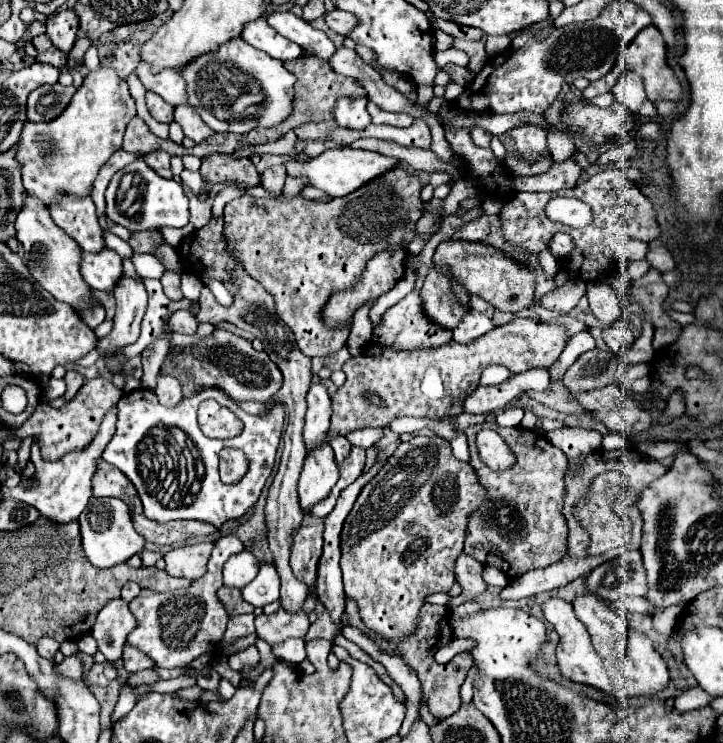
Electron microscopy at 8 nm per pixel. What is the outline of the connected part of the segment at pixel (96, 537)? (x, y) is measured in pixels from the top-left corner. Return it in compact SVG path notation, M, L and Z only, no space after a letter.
M90 498L90 504L84 508L78 518L82 534L82 550L86 558L96 568L110 568L126 562L130 556L140 554L144 548L144 536L140 536L132 526L130 508L120 498Z

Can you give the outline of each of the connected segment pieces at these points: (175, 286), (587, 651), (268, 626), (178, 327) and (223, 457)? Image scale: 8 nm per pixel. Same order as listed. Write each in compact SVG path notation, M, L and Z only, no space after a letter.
M164 272L160 282L164 284L164 294L168 298L182 296L182 292L180 292L180 274L176 274L176 272Z
M550 596L542 602L542 612L544 612L544 618L554 624L558 636L560 636L560 644L558 644L558 666L562 670L562 674L566 678L570 678L572 682L580 682L580 684L588 684L588 686L596 686L608 694L614 694L614 684L610 682L610 678L606 676L604 672L604 666L602 666L602 660L598 656L598 652L594 650L592 646L592 638L586 630L586 626L576 618L574 614L574 608L570 602L562 600L562 598L556 598L556 596Z
M282 608L276 614L256 616L256 634L270 646L276 646L288 638L300 638L308 632L308 614L288 614Z
M176 310L168 318L168 326L172 332L178 332L178 334L194 334L198 328L198 322L196 322L196 316L190 314L188 310Z
M222 450L220 452L220 478L226 484L238 482L246 474L246 458L238 450Z

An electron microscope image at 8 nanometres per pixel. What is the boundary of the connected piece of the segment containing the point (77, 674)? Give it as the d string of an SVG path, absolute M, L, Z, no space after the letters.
M76 652L76 654L68 656L68 658L64 658L64 662L58 664L56 668L58 668L58 672L60 672L62 676L68 676L68 678L80 680L80 678L82 678L82 666L84 666L84 662L80 660L80 654Z

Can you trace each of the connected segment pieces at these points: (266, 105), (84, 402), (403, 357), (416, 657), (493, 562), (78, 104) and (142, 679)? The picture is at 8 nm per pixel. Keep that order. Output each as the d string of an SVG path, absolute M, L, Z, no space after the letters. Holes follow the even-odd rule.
M234 38L224 42L212 52L196 56L190 64L184 64L180 76L186 80L186 96L188 104L192 104L202 120L216 132L236 132L244 134L258 126L274 126L280 124L290 114L290 100L294 98L294 74L290 74L284 64L268 54L256 50L242 38ZM242 96L258 96L262 98L254 104L254 110L236 112L232 110L234 102Z
M103 377L87 380L80 392L74 396L74 400L60 410L52 408L48 402L42 402L34 410L34 416L30 416L30 420L22 426L22 432L16 432L16 436L18 438L36 436L40 440L42 460L46 462L58 460L68 452L80 452L88 448L88 444L96 438L104 416L120 402L120 398L122 398L122 388L117 388L110 380Z
M516 318L504 326L496 326L488 334L480 336L472 344L458 344L450 342L442 348L422 348L414 352L396 352L396 350L384 350L378 346L366 346L362 356L350 358L342 370L346 374L344 386L338 388L336 396L332 396L332 418L330 428L326 432L326 442L330 442L334 436L346 436L352 430L362 428L382 428L394 418L414 416L414 418L442 418L442 416L458 416L462 414L464 400L478 388L478 380L484 368L492 364L506 366L512 374L526 372L534 366L548 368L552 362L558 360L558 354L564 350L568 342L568 328L558 322L542 322L532 318ZM368 394L378 394L382 400L382 406L376 406L368 402Z
M424 604L420 622L418 622L418 630L414 632L414 636L410 636L408 640L404 640L398 646L398 652L392 654L392 656L400 656L408 664L408 668L412 668L416 672L416 676L422 682L422 702L426 704L430 714L438 720L444 720L444 718L452 716L460 708L460 704L462 704L460 702L460 684L464 682L466 672L468 672L468 668L472 666L472 660L474 660L472 654L466 650L466 652L460 652L446 666L440 666L434 660L434 652L442 646L448 646L452 640L454 640L454 634L452 634L450 622L448 622L448 610L440 608L436 604Z
M484 422L478 426L470 426L466 430L466 436L472 456L470 466L476 470L480 484L488 488L488 496L492 502L486 502L470 518L464 554L470 554L484 566L500 568L508 578L516 578L528 570L558 562L566 554L566 524L562 518L562 504L566 496L566 456L544 436L522 426L502 428L496 422ZM482 428L496 430L504 438L504 442L516 454L520 454L512 468L496 472L480 460L476 434Z
M100 64L98 70L88 72L60 116L50 122L24 122L16 142L16 160L22 168L24 188L34 192L44 204L48 204L56 192L70 190L76 196L88 196L100 168L122 148L126 124L134 116L136 106L126 80L122 80L114 68Z
M140 670L140 672L128 674L128 682L132 686L136 686L136 684L154 684L158 680L160 680L160 676L154 670Z

